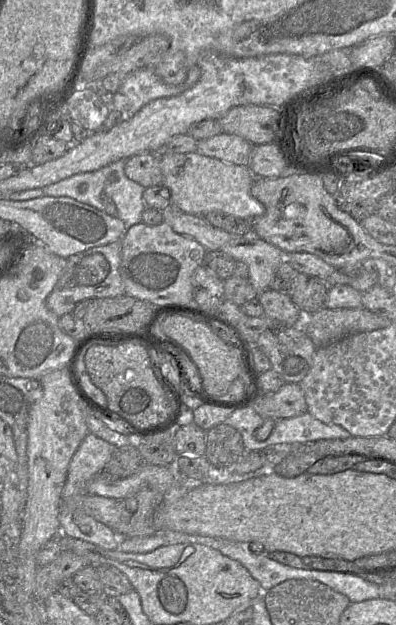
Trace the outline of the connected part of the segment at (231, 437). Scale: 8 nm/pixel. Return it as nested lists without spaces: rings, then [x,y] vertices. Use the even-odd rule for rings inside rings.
[[[221,423],[206,432],[205,457],[216,468],[228,467],[240,460],[245,450],[241,434]]]

